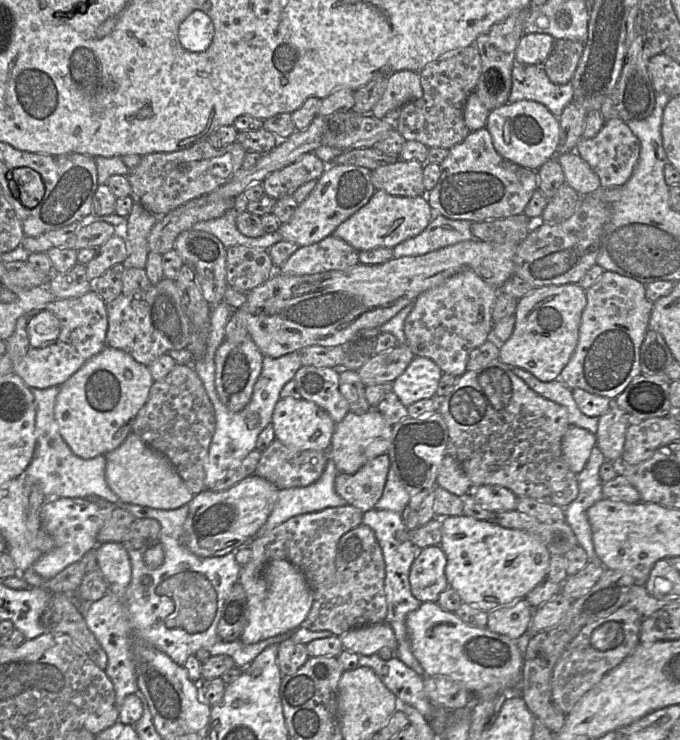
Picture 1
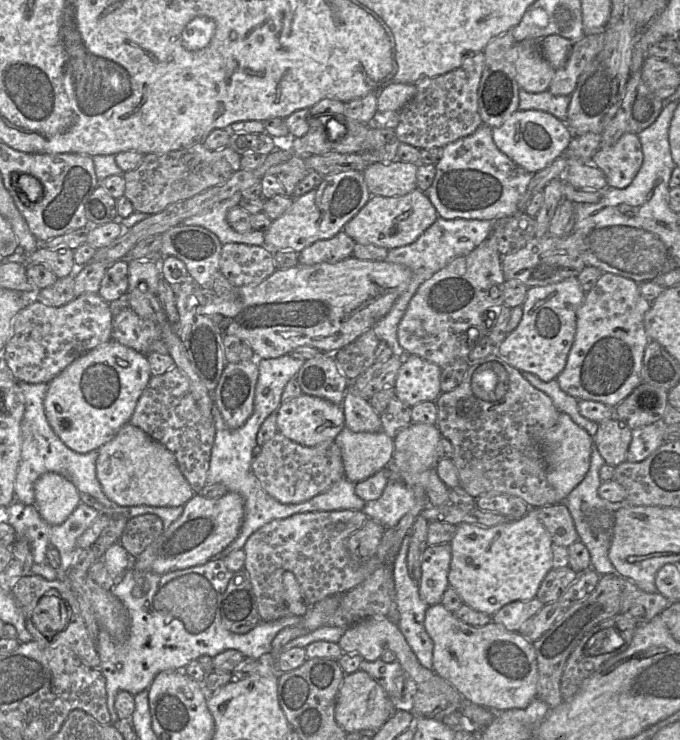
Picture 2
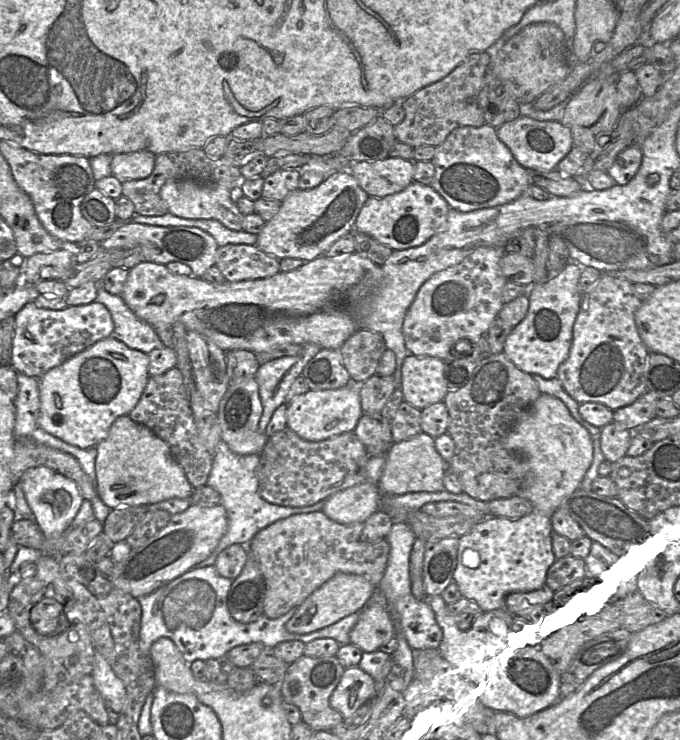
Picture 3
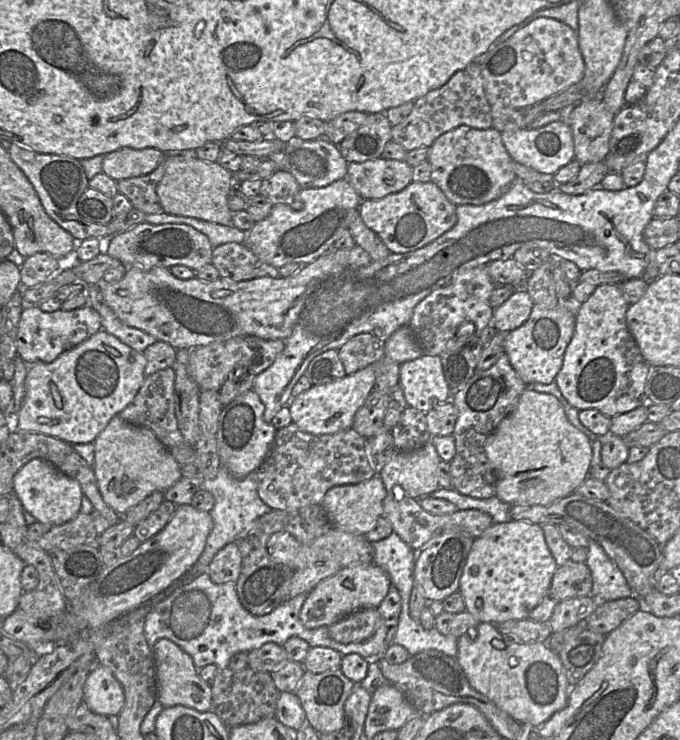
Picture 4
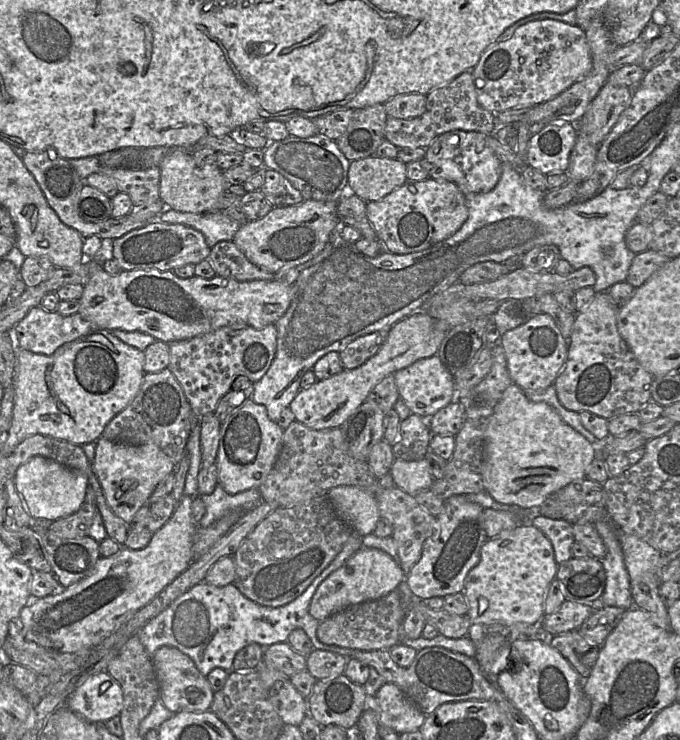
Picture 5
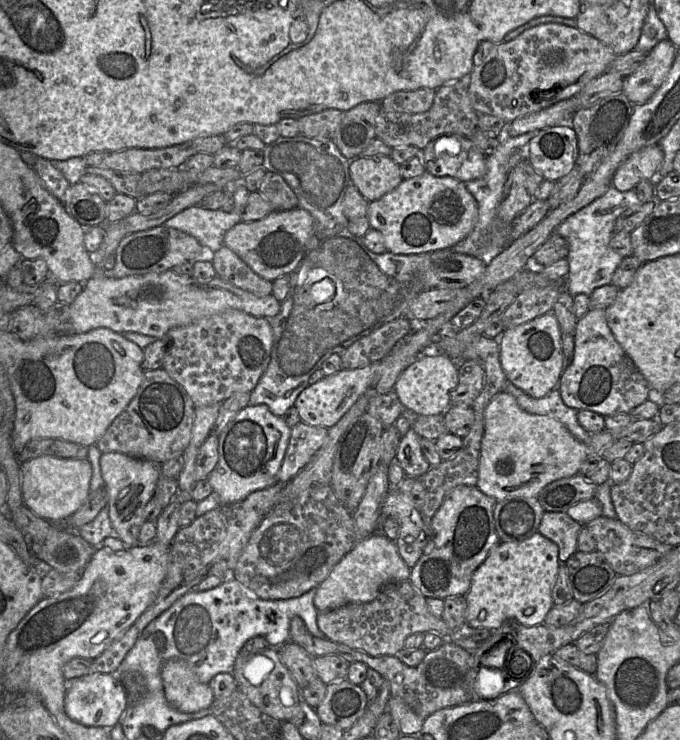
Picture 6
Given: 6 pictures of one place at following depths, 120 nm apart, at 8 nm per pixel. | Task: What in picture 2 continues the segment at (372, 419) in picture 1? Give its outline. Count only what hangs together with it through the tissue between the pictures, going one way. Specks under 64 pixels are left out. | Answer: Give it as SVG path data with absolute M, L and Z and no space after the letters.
M344 427L334 439L341 450L345 477L354 483L363 481L378 471L386 468L393 455L393 439L382 430L376 433L353 432Z

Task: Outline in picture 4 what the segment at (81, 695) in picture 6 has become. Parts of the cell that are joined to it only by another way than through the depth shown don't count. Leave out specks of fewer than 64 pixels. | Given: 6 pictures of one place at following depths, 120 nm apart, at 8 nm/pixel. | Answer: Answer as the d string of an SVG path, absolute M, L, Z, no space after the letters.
M96 663L84 684L83 702L94 713L119 715L125 704L123 687L108 668Z

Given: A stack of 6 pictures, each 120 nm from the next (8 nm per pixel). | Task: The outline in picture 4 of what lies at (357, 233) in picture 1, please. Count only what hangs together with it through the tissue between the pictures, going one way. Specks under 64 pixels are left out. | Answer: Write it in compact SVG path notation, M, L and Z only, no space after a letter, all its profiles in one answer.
M432 181L411 182L397 193L377 200L362 200L359 215L364 224L375 232L388 250L404 254L433 242L457 222L456 205Z

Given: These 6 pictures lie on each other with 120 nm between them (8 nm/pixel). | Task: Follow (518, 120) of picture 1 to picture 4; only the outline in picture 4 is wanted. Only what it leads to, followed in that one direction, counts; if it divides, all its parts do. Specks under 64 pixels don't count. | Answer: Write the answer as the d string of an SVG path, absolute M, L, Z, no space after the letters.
M564 120L554 121L536 129L525 127L513 132L501 132L501 138L509 156L515 162L543 174L554 175L561 167L575 159L572 131Z

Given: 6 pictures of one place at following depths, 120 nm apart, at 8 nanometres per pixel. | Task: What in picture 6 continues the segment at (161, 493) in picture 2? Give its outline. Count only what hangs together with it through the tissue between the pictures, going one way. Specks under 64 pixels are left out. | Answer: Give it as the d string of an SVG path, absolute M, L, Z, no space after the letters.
M120 452L102 453L100 457L101 474L107 493L107 506L114 534L126 547L137 545L141 526L146 521L144 509L154 496L156 484L161 476L161 463L135 458Z

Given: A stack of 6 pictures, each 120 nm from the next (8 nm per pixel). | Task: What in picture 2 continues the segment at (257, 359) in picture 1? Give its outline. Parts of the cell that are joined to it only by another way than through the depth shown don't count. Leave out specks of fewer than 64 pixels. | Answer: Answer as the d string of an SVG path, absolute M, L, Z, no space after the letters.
M257 359L225 365L213 401L230 429L243 426L253 413L258 376Z

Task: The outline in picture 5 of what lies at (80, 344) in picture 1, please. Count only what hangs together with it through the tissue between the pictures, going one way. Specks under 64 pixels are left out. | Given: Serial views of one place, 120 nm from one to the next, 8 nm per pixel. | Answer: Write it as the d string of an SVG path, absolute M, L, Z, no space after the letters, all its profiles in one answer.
M37 306L14 326L12 334L17 349L49 356L62 345L86 336L93 329L93 325L79 313L62 316Z

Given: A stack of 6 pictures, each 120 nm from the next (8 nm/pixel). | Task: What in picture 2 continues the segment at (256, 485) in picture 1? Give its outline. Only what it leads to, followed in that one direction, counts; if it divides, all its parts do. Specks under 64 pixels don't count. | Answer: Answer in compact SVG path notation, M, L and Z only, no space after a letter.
M228 491L220 498L208 499L194 494L184 505L182 515L137 557L131 566L156 574L202 565L226 548L238 536L244 521L244 500L240 494Z

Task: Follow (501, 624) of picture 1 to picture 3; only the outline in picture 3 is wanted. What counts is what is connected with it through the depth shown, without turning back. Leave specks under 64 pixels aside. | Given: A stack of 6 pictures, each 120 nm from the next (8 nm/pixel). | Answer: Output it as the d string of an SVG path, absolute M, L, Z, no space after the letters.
M544 585L544 594L513 594L507 598L506 612L512 617L527 618L552 610L553 595Z

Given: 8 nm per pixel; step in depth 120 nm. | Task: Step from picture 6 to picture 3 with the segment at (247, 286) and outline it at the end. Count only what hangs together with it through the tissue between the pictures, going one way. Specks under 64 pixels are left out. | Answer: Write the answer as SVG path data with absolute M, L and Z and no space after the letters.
M256 245L218 246L216 267L228 282L263 279L280 271L280 260L261 251Z

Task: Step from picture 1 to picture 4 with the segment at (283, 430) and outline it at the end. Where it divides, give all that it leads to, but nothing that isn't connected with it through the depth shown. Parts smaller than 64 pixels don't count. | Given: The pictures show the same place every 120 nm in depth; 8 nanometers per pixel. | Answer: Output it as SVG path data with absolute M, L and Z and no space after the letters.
M379 363L372 364L329 384L312 385L310 389L292 398L288 403L292 423L301 431L313 435L333 434L351 429L356 412L374 389L378 365Z

